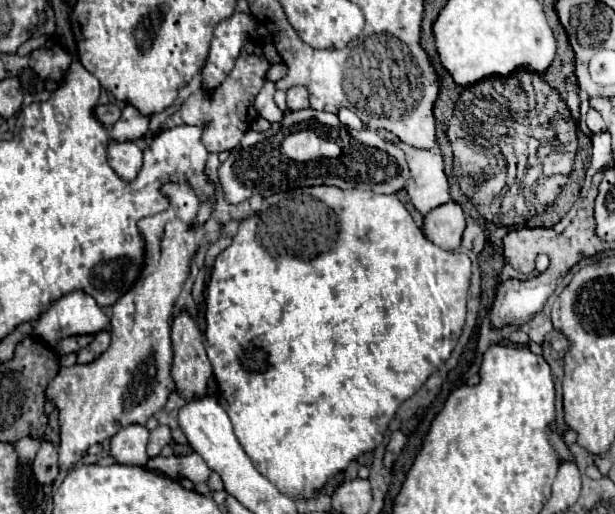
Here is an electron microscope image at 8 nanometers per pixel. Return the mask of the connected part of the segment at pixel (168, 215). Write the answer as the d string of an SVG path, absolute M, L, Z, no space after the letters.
M186 181L166 183L166 185L162 185L160 193L168 199L170 207L158 215L144 217L138 221L138 229L140 229L140 235L144 239L144 249L146 249L144 267L142 267L136 283L112 305L110 347L92 363L86 363L86 365L76 363L72 367L60 367L58 375L46 387L46 401L54 403L58 409L60 439L62 439L58 451L60 451L60 469L62 471L68 471L76 461L80 461L90 445L110 439L122 427L128 427L132 423L146 425L146 421L166 405L168 395L176 391L176 383L170 375L170 367L172 367L172 341L170 341L172 309L174 309L174 303L182 291L184 281L188 279L190 265L194 263L194 255L200 247L200 241L206 235L206 229L204 229L204 225L196 225L200 199L196 197L194 189Z

